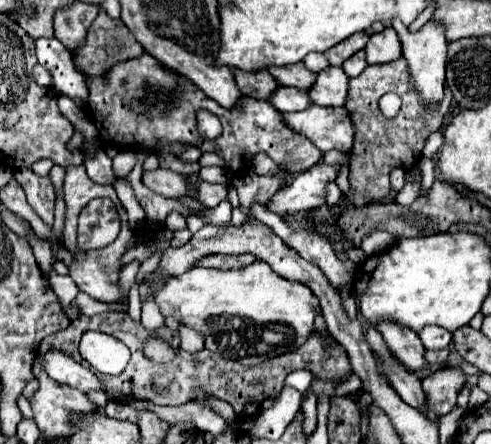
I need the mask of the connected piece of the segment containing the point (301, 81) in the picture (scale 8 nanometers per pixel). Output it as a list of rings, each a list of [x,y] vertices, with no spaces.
[[[302,62],[282,66],[282,68],[270,68],[270,74],[282,84],[282,86],[296,86],[300,90],[308,90],[314,86],[314,72],[306,70]]]

